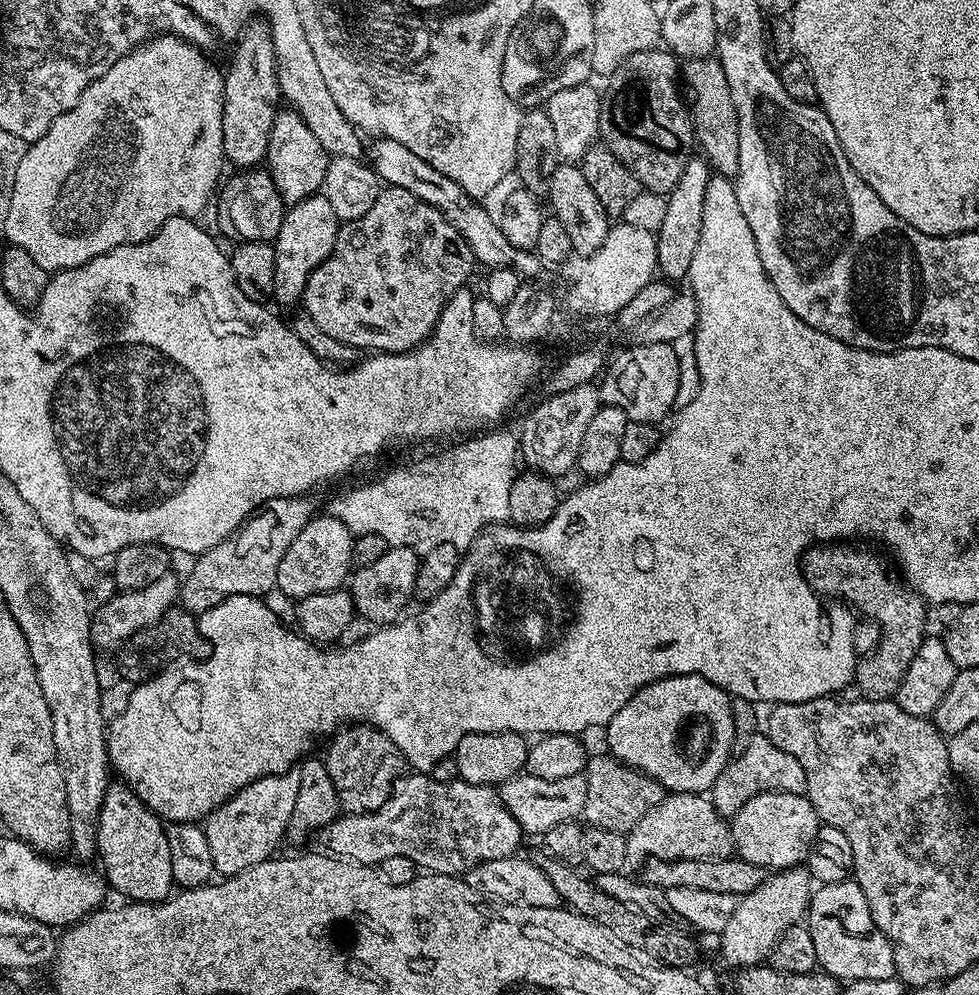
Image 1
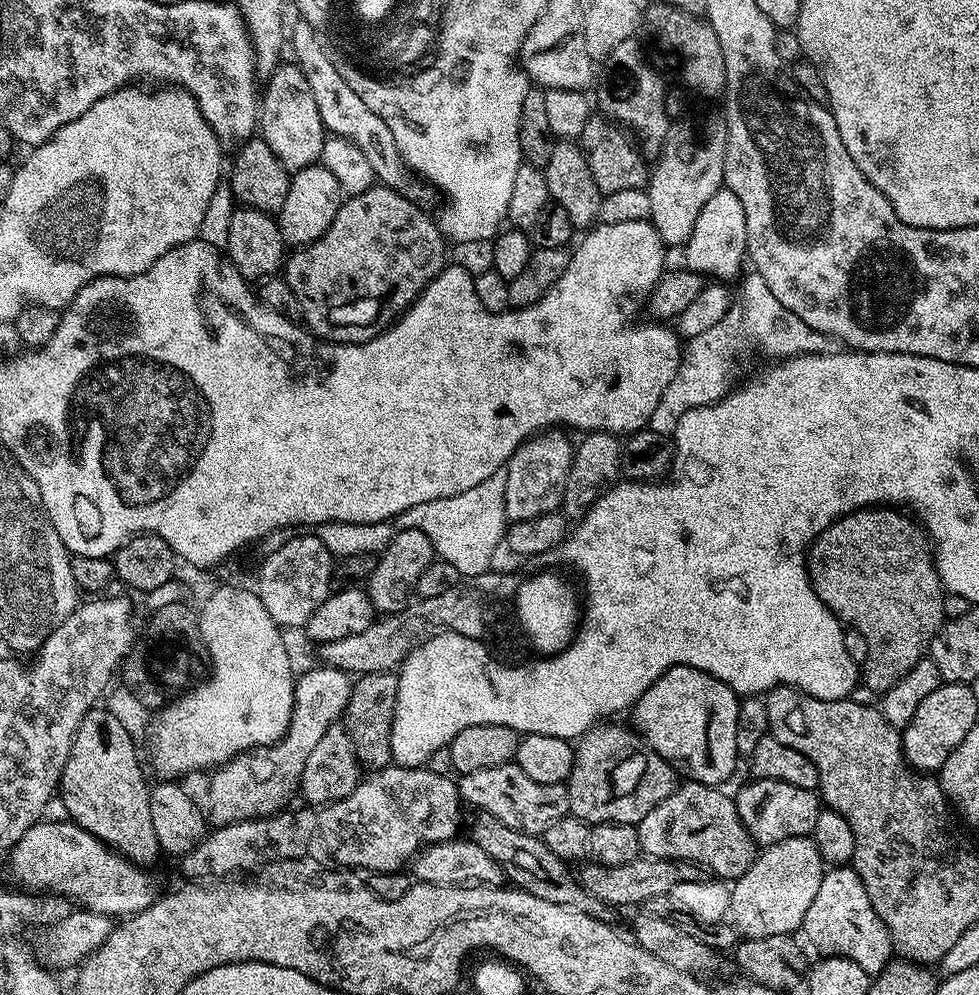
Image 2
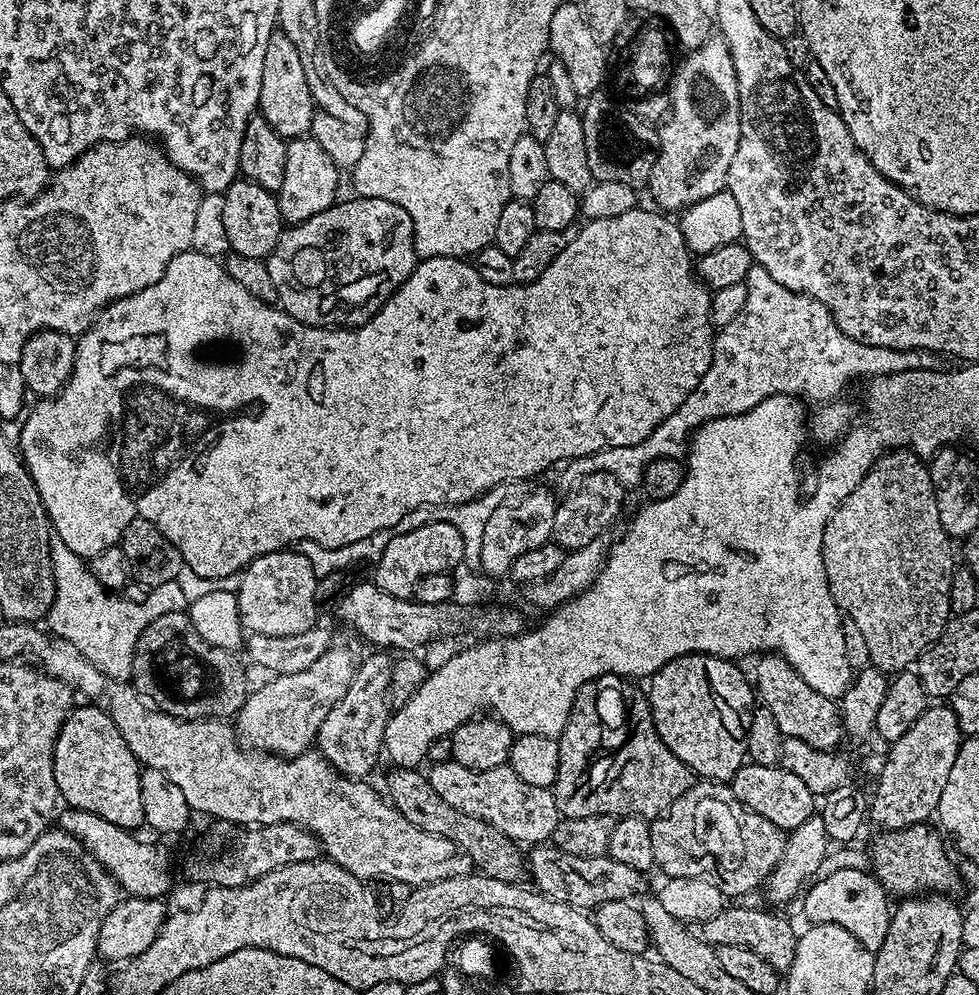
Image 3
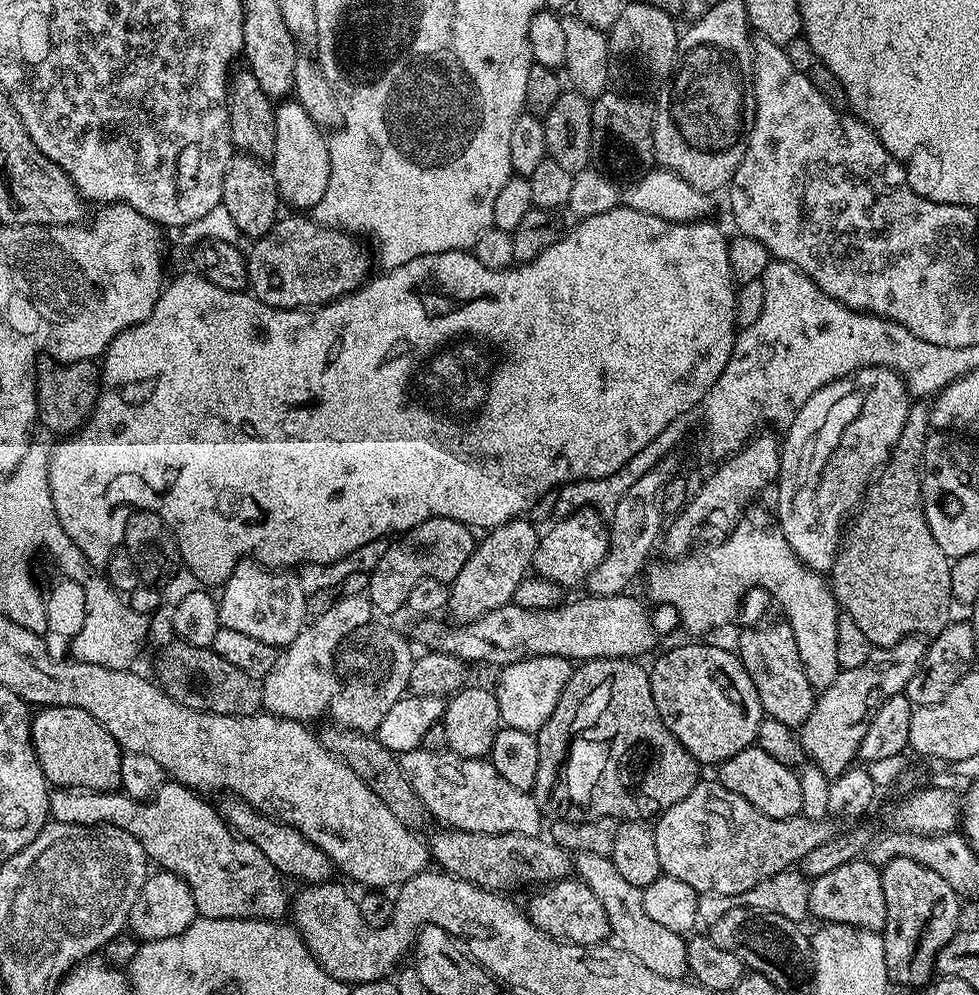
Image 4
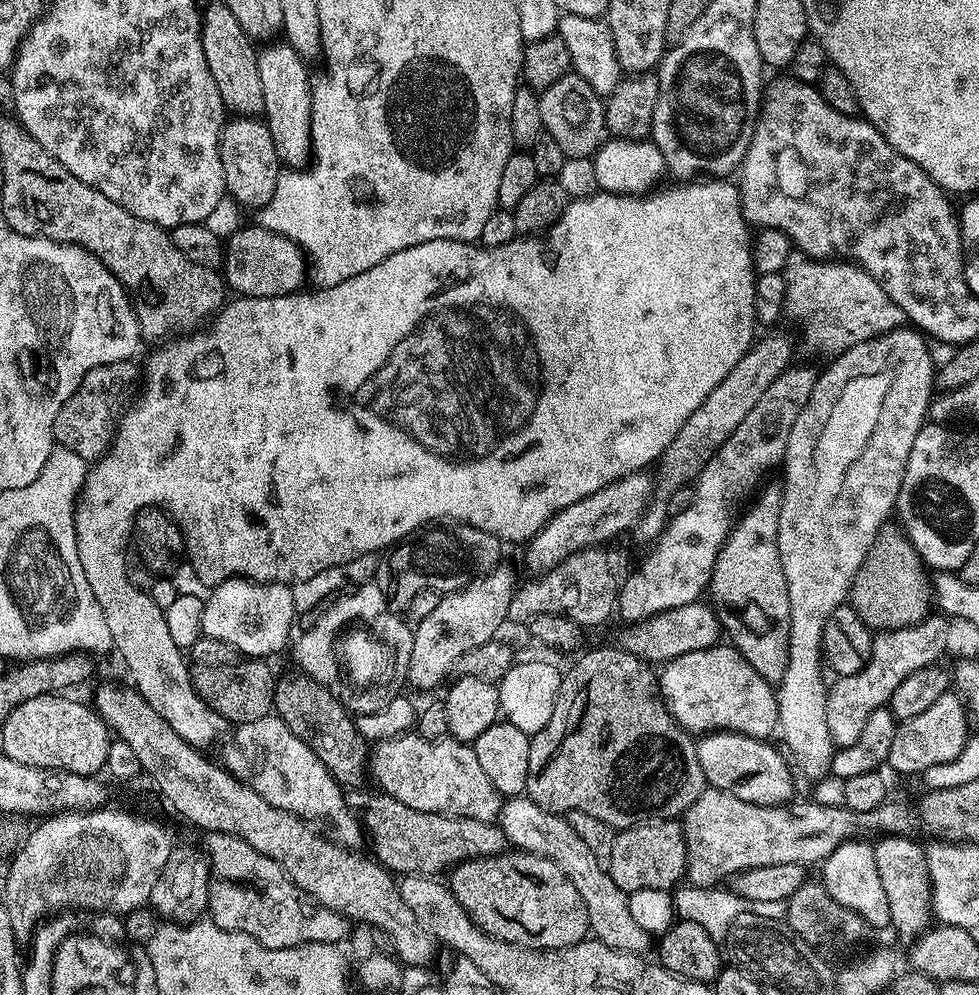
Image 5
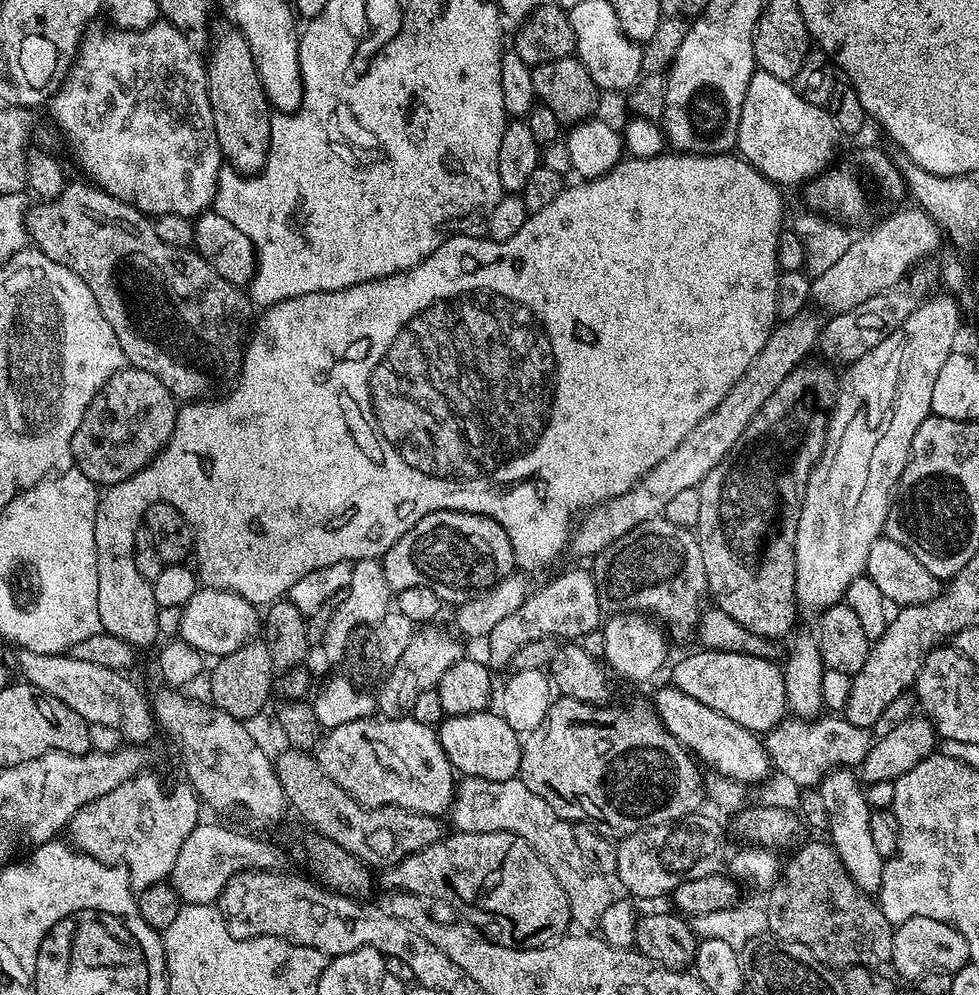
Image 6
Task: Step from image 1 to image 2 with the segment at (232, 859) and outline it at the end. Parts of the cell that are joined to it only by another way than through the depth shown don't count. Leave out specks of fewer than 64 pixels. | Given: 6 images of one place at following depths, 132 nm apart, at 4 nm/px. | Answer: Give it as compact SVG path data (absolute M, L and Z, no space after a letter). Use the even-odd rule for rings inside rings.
M319 666L313 672L295 681L292 689L292 721L288 724L286 734L276 744L268 744L265 748L250 748L246 752L239 752L231 760L220 765L211 773L212 785L208 788L208 804L206 816L213 825L232 824L238 820L256 820L285 811L288 799L297 795L302 770L306 770L306 758L318 746L322 734L326 734L329 726L337 723L347 713L353 681L349 673L338 668Z

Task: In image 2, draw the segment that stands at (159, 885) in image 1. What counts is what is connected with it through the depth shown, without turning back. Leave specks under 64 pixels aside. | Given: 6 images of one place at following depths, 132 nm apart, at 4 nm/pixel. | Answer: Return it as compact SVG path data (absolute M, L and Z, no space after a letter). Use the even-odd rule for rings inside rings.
M103 706L91 708L82 718L78 730L72 739L70 754L62 770L58 789L58 800L64 803L68 811L67 819L82 830L94 834L103 844L114 852L120 853L126 860L141 866L152 866L162 856L158 834L154 834L154 821L150 818L150 784L144 781L144 772L140 769L140 756L136 753L136 744L128 733L128 728L112 712Z

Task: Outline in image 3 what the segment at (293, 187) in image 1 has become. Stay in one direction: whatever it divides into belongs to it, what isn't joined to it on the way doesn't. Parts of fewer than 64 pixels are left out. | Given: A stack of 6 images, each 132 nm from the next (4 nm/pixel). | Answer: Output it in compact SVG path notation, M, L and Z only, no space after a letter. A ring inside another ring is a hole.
M273 32L266 46L266 59L262 65L259 115L264 116L270 126L274 126L279 136L289 141L307 137L311 133L312 120L317 111L310 94L310 86L306 82L306 70L302 70L302 58L298 58L298 49L294 42L290 42L290 38L286 38L284 32Z

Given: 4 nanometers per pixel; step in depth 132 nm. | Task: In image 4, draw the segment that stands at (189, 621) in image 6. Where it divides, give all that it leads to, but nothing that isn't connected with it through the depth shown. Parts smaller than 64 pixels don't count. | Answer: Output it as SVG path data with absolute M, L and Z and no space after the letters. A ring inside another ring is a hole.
M245 558L237 563L221 592L224 593L218 596L218 607L222 628L239 630L280 650L294 642L305 626L308 592L295 571L265 568L251 558Z

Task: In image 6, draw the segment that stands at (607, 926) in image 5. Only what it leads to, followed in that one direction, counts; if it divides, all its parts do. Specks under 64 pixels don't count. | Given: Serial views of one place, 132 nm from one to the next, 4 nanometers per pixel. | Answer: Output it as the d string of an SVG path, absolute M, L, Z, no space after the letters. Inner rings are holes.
M469 776L461 779L456 786L456 794L450 805L451 827L457 832L512 832L538 853L542 862L550 866L554 878L566 890L570 902L572 924L580 930L596 930L606 906L614 898L609 877L598 874L582 858L578 842L574 842L574 830L569 821L564 820L534 790L530 790L519 778L494 782L486 778Z

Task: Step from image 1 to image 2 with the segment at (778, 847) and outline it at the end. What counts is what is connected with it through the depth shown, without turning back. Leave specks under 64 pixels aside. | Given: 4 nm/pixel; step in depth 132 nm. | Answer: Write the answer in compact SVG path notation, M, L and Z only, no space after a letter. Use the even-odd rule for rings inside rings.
M752 778L749 781L749 784L740 793L735 793L734 799L738 810L738 818L742 818L746 830L752 835L752 839L756 841L757 845L777 844L786 838L808 836L812 833L814 822L818 822L818 814L822 811L822 801L813 789L799 788L781 780L757 780Z

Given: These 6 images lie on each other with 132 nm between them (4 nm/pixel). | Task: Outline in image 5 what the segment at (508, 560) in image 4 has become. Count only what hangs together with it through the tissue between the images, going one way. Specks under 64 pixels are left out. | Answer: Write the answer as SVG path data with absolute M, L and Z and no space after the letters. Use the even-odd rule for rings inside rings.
M499 564L486 575L472 580L464 588L460 588L456 592L445 593L441 597L437 609L429 617L417 621L413 629L407 683L420 690L430 690L436 687L448 672L453 671L462 654L495 639L500 626L507 621L510 599L513 598L517 584L518 580L515 580L513 572L506 567L506 564Z

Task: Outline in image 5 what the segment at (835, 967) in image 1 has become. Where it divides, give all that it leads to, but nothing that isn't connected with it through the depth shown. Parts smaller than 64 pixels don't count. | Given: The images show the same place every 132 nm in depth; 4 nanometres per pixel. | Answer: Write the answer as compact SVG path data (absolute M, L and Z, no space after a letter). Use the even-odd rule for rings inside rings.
M867 839L844 841L838 850L834 850L834 854L825 858L822 871L822 883L830 898L860 915L869 929L887 929L891 925L890 902L886 902L886 889L882 886L882 878L878 875L878 866L874 862L874 847Z

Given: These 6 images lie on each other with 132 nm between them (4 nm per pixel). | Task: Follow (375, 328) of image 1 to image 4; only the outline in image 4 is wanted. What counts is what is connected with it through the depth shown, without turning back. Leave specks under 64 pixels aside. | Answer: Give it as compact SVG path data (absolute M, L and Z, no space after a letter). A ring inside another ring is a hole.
M288 214L285 218L277 219L276 224L265 236L259 237L251 249L247 249L248 282L251 295L256 296L263 304L271 308L299 308L311 310L322 304L329 304L340 296L355 292L361 284L369 279L368 260L360 253L353 237L339 228L325 228L316 223L315 219L304 214Z

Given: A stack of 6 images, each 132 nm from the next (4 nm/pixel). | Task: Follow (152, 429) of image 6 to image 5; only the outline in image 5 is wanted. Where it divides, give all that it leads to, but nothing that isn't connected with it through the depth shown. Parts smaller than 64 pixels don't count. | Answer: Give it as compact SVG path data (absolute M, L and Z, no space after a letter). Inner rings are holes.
M132 360L110 362L106 366L94 366L94 370L82 378L78 390L64 403L62 410L58 410L58 418L54 418L54 438L59 447L74 450L78 458L89 462L99 460L108 451L120 417L133 403L142 376L141 369L134 365Z

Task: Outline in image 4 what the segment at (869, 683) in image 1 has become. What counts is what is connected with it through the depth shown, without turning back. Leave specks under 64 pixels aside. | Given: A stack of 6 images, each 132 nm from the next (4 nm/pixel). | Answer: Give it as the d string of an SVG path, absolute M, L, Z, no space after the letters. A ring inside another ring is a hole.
M916 398L909 403L906 426L902 426L902 434L894 450L868 485L868 491L851 517L830 573L830 587L836 595L837 605L854 618L876 648L889 648L909 638L937 636L953 619L952 560L942 554L938 542L934 542L934 534L930 534L930 526L926 526L920 481L926 442L932 428L932 405L933 401L928 398Z

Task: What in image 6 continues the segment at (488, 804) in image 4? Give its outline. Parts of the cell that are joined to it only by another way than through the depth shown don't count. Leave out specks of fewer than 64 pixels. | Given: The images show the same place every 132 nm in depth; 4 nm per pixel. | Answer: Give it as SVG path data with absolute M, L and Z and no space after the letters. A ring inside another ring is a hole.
M369 718L327 729L314 755L327 776L368 808L394 806L439 817L449 811L456 794L458 776L442 750L437 729L411 718Z

